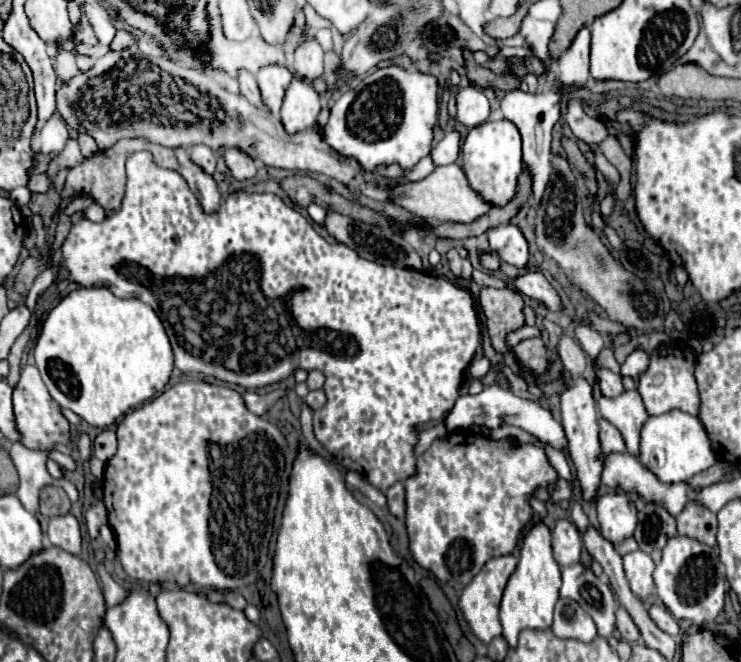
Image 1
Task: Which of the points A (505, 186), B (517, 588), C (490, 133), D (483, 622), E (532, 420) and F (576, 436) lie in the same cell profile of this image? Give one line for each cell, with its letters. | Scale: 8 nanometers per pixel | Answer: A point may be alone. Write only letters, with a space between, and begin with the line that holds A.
A C
B
D
E
F

